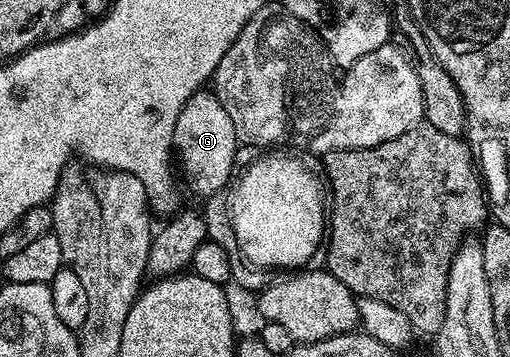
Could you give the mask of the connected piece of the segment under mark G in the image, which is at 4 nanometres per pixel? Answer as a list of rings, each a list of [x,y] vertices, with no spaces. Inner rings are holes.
[[[202,90],[184,104],[179,118],[176,119],[173,146],[193,193],[211,196],[224,188],[231,176],[239,145],[231,118],[214,93]]]

